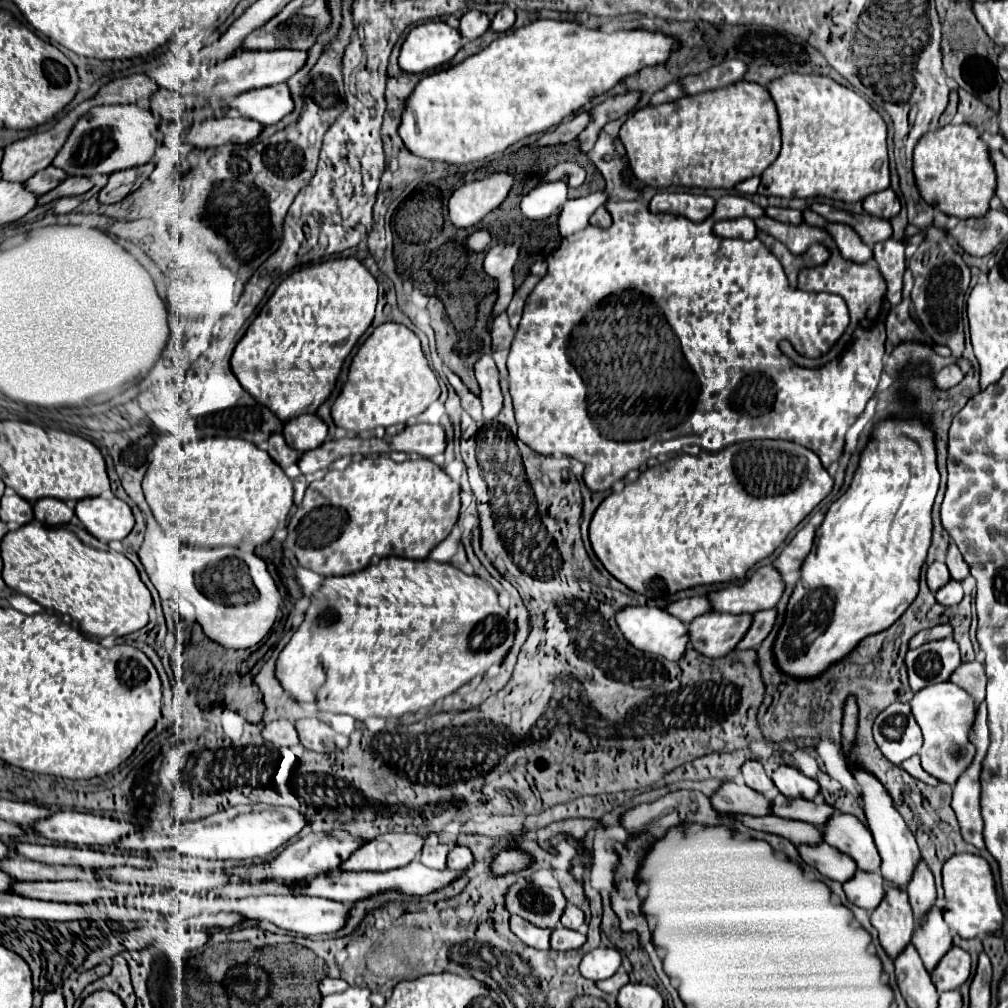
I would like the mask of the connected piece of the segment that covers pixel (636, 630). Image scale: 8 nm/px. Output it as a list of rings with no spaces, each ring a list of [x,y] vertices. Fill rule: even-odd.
[[[624,608],[618,612],[618,626],[624,634],[624,638],[638,650],[664,656],[666,660],[680,660],[682,652],[686,652],[686,628],[680,620],[674,620],[668,612],[660,608]]]

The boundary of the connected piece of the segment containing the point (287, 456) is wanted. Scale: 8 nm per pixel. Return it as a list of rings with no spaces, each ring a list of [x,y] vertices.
[[[272,434],[268,440],[268,454],[282,466],[290,466],[298,462],[298,452],[294,452],[294,448],[290,448],[284,440],[282,434]]]

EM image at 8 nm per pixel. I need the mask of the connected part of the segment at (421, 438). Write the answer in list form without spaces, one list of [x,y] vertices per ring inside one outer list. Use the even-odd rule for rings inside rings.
[[[421,423],[406,426],[392,438],[382,440],[382,452],[400,450],[406,454],[420,454],[424,458],[442,454],[446,450],[446,434],[440,424]]]

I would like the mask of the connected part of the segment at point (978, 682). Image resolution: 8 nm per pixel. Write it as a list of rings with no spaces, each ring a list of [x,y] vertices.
[[[966,662],[960,664],[960,668],[950,676],[950,682],[964,688],[970,696],[974,696],[976,704],[980,704],[986,696],[986,674],[984,666],[980,662]]]

